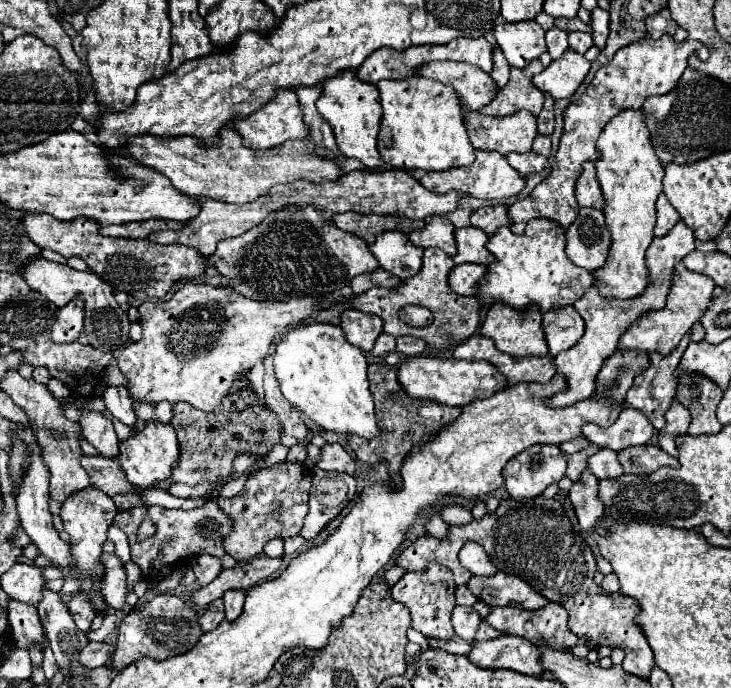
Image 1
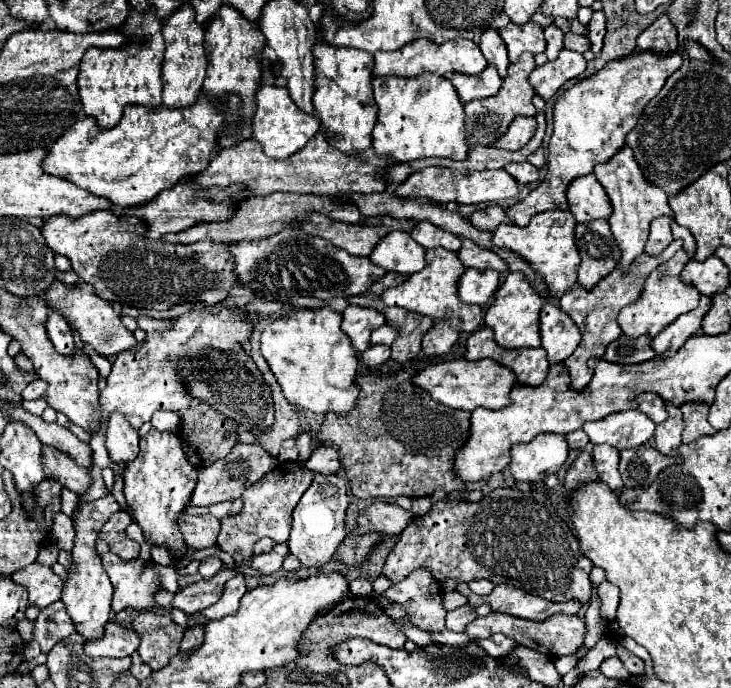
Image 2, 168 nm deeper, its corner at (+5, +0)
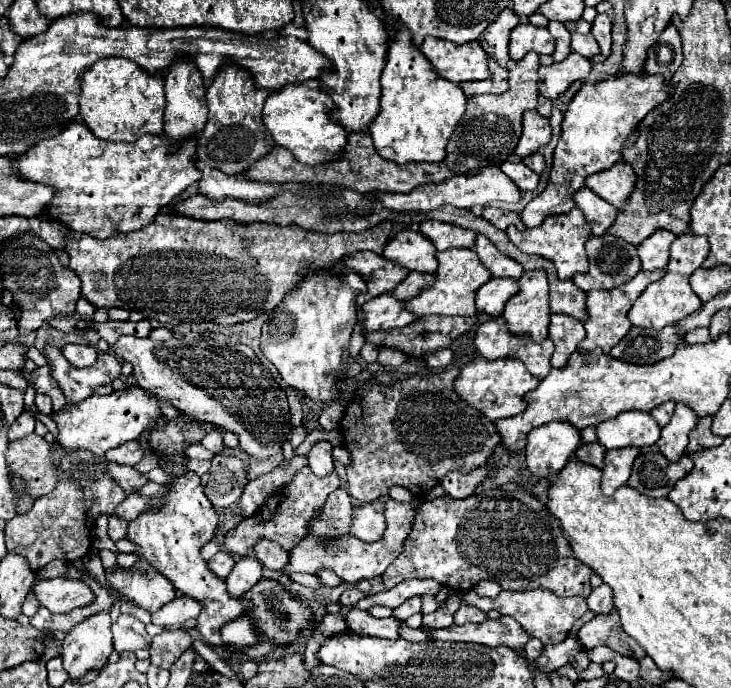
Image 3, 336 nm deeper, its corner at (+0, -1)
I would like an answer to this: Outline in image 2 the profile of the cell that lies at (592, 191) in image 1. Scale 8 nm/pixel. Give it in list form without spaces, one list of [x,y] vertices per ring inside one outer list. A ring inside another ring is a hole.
[[[592,173],[580,179],[574,179],[568,187],[566,197],[568,197],[570,211],[578,223],[608,219],[612,213],[610,199],[608,195],[604,195],[604,189],[600,187],[598,179]]]

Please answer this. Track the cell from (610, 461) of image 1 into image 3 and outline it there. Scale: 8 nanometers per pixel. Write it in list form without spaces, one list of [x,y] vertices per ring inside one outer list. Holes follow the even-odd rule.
[[[637,448],[607,450],[605,466],[603,466],[603,480],[601,480],[601,490],[605,496],[611,496],[619,486],[623,486],[629,480],[633,460],[639,454],[641,454],[641,450],[637,450]]]

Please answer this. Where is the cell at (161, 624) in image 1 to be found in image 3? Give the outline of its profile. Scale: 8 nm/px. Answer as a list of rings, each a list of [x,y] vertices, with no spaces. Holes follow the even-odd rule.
[[[185,628],[165,630],[151,642],[151,662],[159,668],[171,668],[177,662],[177,658],[191,648],[191,644],[193,638]]]

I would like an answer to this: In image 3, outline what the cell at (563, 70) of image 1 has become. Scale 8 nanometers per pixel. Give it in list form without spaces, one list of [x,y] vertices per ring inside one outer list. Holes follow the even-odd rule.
[[[571,52],[563,62],[553,62],[551,66],[539,68],[539,92],[541,96],[555,100],[573,82],[585,80],[589,72],[591,72],[591,62],[585,56]]]

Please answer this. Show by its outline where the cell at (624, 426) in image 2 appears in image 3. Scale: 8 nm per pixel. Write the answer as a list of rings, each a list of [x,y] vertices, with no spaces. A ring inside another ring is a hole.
[[[641,410],[623,412],[613,420],[605,420],[597,426],[597,440],[607,448],[647,448],[659,440],[659,424],[655,418]]]

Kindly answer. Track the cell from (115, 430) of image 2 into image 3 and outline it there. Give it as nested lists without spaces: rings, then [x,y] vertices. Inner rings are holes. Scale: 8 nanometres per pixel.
[[[131,440],[131,442],[121,444],[121,446],[115,448],[115,450],[109,450],[105,456],[107,456],[107,460],[113,460],[113,462],[117,462],[117,464],[135,466],[135,464],[143,458],[143,450],[141,450],[141,446],[139,446],[137,440]]]

